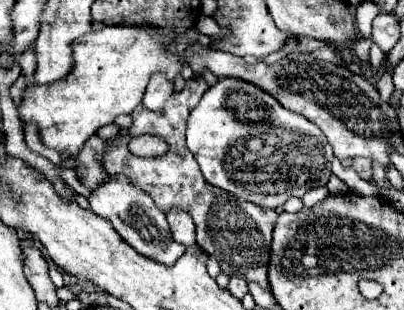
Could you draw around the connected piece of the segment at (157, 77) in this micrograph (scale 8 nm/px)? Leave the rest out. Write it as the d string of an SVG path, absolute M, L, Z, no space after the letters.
M154 74L150 78L150 82L148 82L148 88L146 88L142 104L148 110L160 110L164 106L164 102L170 98L172 92L174 92L174 86L166 78L166 74Z

